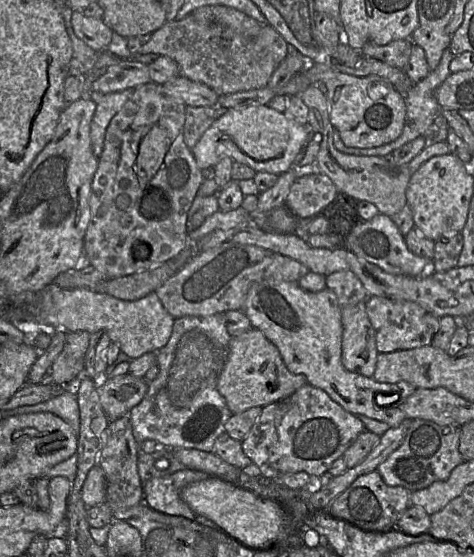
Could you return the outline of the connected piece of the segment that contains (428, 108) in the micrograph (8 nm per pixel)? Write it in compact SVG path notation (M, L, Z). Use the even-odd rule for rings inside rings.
M448 47L444 51L438 67L430 71L430 73L425 79L421 80L417 84L414 84L412 88L409 90L409 92L405 97L405 104L406 104L405 125L403 127L401 135L395 141L375 148L366 148L366 149L351 148L347 147L343 143L339 131L334 128L335 148L340 152L348 155L385 157L392 154L395 150L399 149L406 143L415 140L419 136L426 137L427 145L433 144L432 125L434 124L435 119L441 114L441 109L442 109L442 107L439 105L438 101L435 98L435 91L444 82L444 80L451 74L450 63L454 57L455 57L454 54Z

